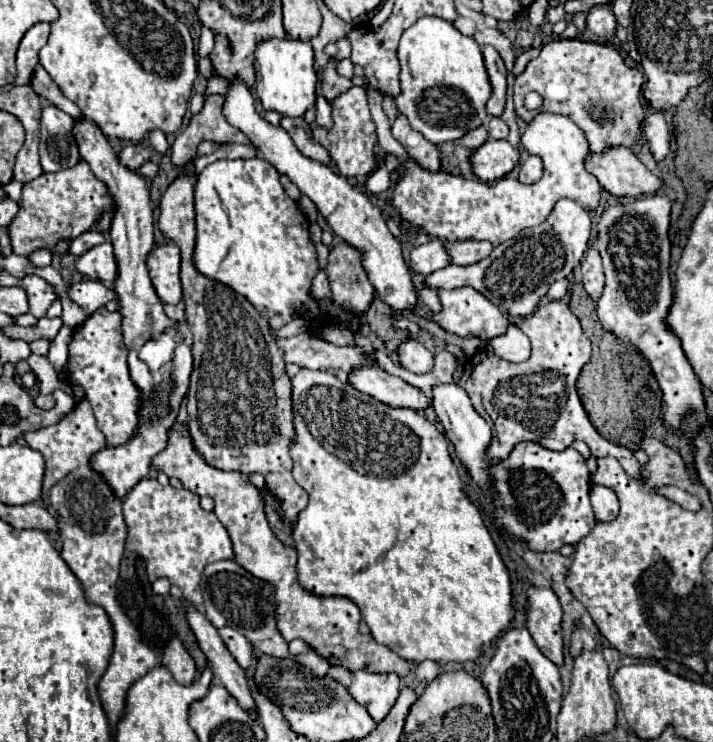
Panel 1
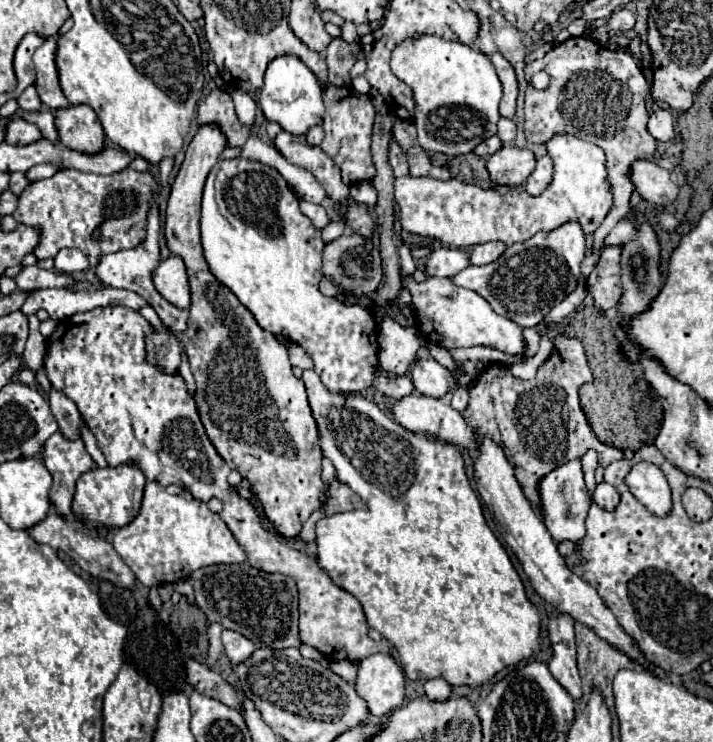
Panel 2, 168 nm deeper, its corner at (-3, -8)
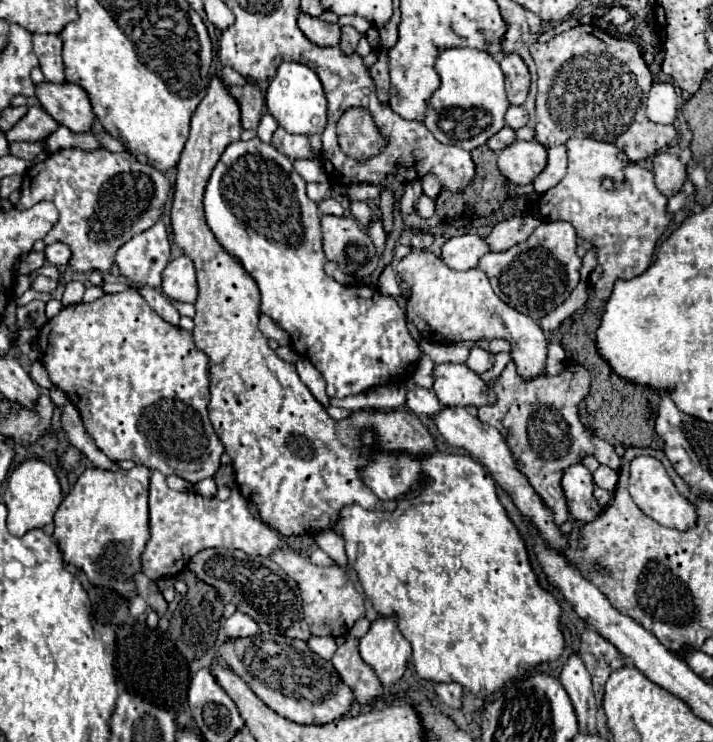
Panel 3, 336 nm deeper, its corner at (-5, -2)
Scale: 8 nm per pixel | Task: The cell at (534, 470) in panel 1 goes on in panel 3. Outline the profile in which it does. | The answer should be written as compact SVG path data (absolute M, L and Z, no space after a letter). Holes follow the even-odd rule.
M582 462L568 466L562 474L560 484L564 490L566 506L568 506L572 520L590 522L590 520L594 520L594 516L598 516L598 512L602 508L598 506L598 502L592 496L594 478Z

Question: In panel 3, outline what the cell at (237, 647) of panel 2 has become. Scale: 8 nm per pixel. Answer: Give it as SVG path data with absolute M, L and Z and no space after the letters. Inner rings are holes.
M234 612L226 622L224 622L224 632L230 640L238 640L238 638L250 638L258 634L258 626L254 624L254 620L250 620L248 616L242 616L240 612Z

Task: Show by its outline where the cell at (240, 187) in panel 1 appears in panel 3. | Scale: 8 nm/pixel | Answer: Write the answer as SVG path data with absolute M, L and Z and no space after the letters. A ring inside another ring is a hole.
M258 136L248 142L232 142L220 156L206 184L204 212L218 244L256 280L262 294L262 314L290 334L290 344L300 356L316 352L316 360L310 362L322 372L330 398L358 396L382 384L400 384L410 376L420 358L420 348L408 334L404 310L398 308L396 300L378 290L370 290L368 286L340 286L324 274L328 260L322 250L318 206L306 196L306 182L294 172L292 162L272 144L262 142Z

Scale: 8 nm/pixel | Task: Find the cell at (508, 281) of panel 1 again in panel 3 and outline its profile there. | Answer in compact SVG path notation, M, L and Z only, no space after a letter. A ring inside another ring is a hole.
M542 222L528 240L506 252L484 254L478 268L488 274L488 280L502 302L514 310L538 320L558 308L580 282L582 258L576 254L578 238L570 222ZM514 262L514 276L512 276Z

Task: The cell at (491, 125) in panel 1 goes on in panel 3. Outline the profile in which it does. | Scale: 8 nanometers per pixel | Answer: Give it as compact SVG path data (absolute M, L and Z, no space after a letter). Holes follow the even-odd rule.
M510 106L508 108L508 112L506 112L506 124L512 130L518 130L518 128L526 126L526 122L528 122L528 112L522 106Z

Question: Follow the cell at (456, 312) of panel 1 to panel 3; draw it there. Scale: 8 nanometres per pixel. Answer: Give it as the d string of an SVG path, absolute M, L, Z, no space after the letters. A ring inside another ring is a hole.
M414 248L410 256L396 266L402 280L412 286L408 298L406 318L420 330L420 334L434 342L476 342L476 340L508 340L512 346L512 360L522 378L538 376L544 370L548 340L536 320L516 312L504 304L490 288L488 276L478 268L456 272L442 264L440 258L426 250Z

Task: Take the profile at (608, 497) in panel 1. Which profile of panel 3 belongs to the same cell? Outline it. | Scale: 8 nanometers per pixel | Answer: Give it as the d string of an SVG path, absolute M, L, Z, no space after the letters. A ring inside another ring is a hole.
M600 466L600 468L594 472L594 482L596 482L600 488L604 488L604 490L614 492L616 482L618 482L618 472L614 472L614 470L608 468L608 466Z

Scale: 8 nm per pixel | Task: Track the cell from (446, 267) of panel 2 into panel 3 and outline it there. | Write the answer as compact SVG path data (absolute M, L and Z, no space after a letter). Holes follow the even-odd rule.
M464 234L458 238L450 238L442 246L442 262L452 270L470 270L476 268L478 260L488 252L486 242L480 236Z

